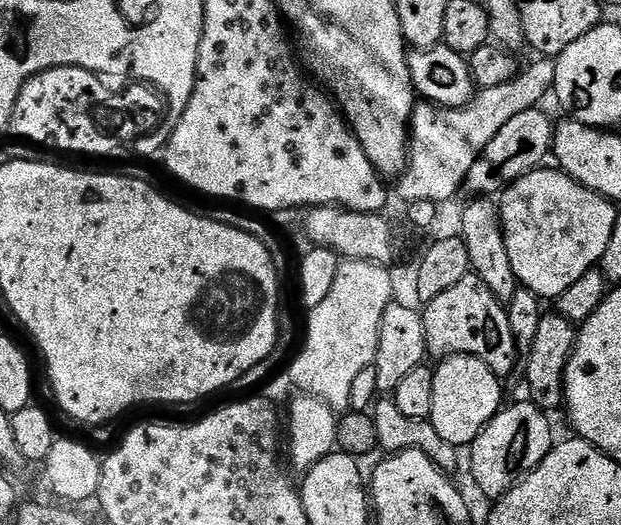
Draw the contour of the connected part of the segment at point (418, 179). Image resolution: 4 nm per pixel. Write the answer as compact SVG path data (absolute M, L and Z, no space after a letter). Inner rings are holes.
M539 56L534 60L536 62L528 70L527 67L520 69L511 82L497 88L480 89L462 110L449 110L434 104L416 105L409 127L409 157L398 179L400 188L419 190L415 192L426 192L431 196L439 194L440 203L449 201L458 190L462 191L469 168L473 168L489 140L493 140L513 116L536 109L542 103L539 101L554 91L555 59Z

